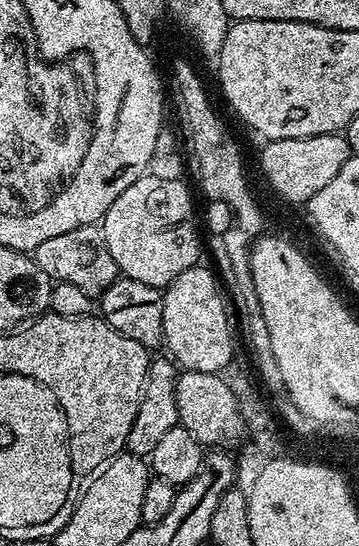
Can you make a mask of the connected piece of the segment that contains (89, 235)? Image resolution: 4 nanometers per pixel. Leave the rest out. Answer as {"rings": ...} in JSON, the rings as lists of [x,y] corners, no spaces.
{"rings":[[[96,224],[78,226],[78,230],[66,230],[66,234],[46,238],[46,242],[42,242],[42,246],[35,248],[30,255],[53,281],[78,286],[78,290],[93,298],[99,297],[101,292],[106,291],[118,279],[118,269],[114,258],[110,258],[104,229]]]}

